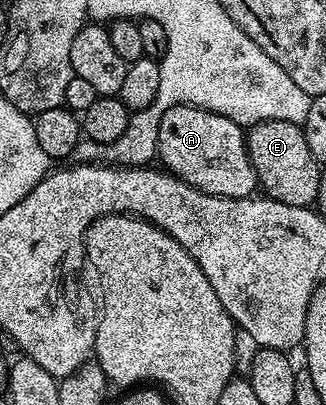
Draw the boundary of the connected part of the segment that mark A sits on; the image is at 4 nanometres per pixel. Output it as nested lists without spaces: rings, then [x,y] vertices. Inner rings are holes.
[[[175,105],[163,110],[158,117],[158,161],[167,172],[190,183],[198,191],[215,197],[250,197],[257,192],[258,182],[252,160],[248,154],[248,139],[245,126],[234,123],[222,115],[193,105]]]

